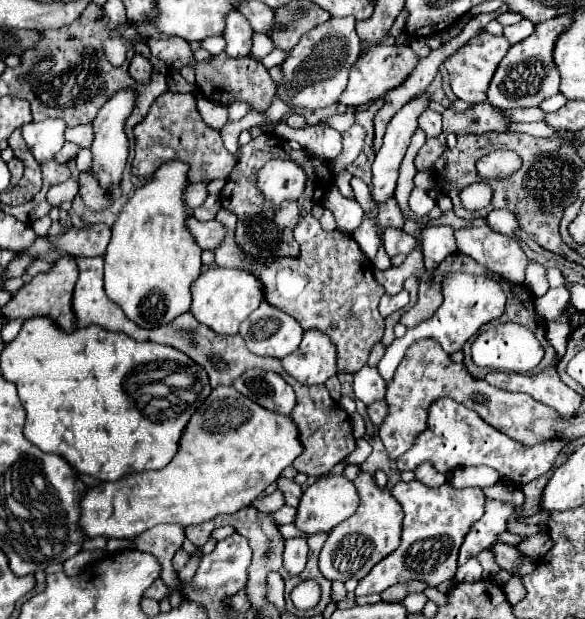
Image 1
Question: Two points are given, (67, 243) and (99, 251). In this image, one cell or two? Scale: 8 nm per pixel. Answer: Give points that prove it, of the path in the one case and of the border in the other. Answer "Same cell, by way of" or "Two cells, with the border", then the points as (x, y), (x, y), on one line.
Same cell, by way of (83, 249)

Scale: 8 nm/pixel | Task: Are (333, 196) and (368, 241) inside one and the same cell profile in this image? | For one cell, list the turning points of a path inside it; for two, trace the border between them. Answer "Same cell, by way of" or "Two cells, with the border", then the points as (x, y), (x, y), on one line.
Two cells, with the border (351, 234), (352, 230), (355, 230), (356, 226), (358, 226), (358, 224), (360, 224), (360, 222), (362, 221), (364, 214)

